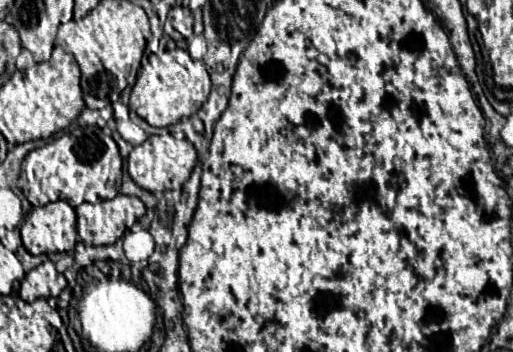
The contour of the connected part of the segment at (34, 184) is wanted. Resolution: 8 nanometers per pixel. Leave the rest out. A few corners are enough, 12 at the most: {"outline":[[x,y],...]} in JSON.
{"outline":[[78,127],[30,151],[20,190],[33,207],[120,193],[108,129]]}

